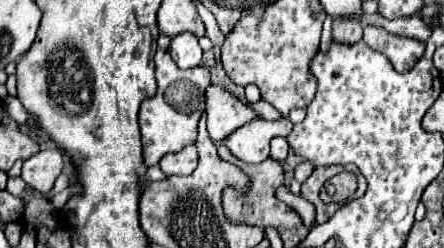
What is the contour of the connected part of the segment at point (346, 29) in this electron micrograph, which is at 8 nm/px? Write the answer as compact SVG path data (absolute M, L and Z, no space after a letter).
M336 19L332 33L334 41L354 43L362 39L362 23L358 19Z

